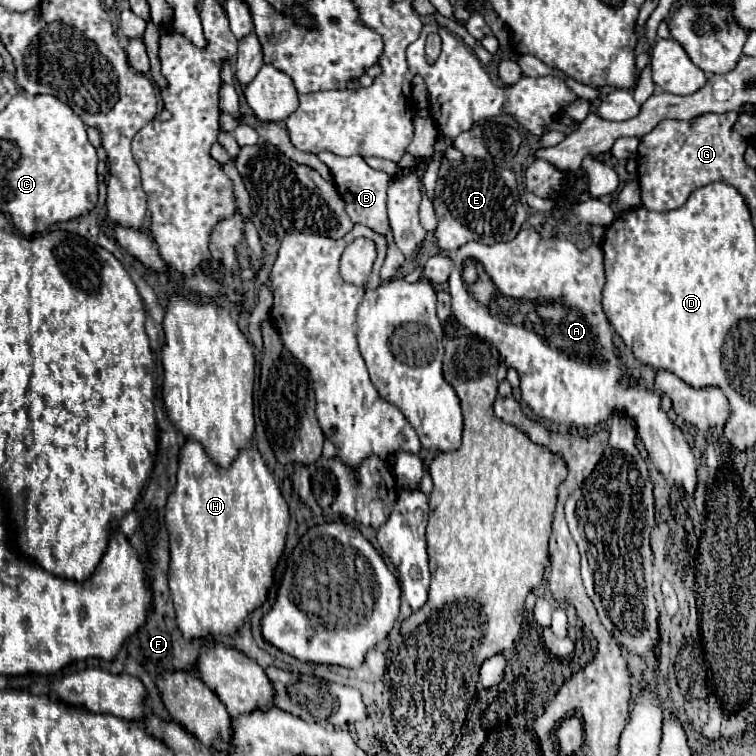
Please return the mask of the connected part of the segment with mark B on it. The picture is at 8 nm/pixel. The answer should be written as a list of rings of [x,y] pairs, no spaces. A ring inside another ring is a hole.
[[[321,152],[319,158],[329,166],[335,188],[341,194],[341,198],[345,200],[345,210],[349,212],[349,218],[353,222],[359,222],[359,224],[373,228],[379,234],[385,234],[389,228],[387,188],[389,188],[389,184],[395,182],[395,176],[381,172],[381,170],[373,170],[371,166],[367,166],[367,162],[361,156],[345,158],[345,156],[337,156],[333,152]]]

